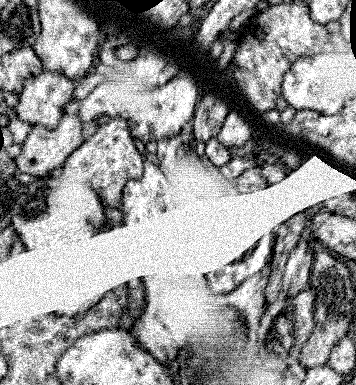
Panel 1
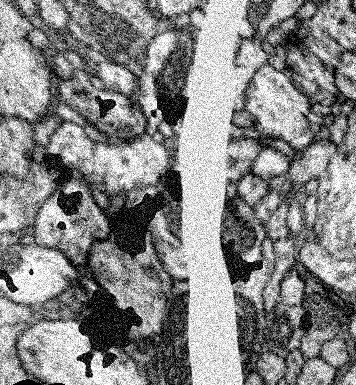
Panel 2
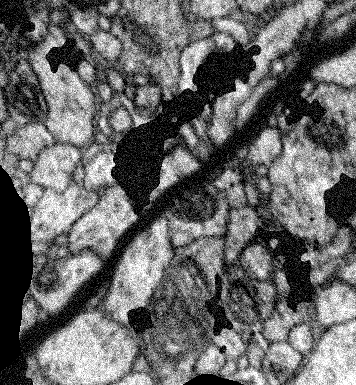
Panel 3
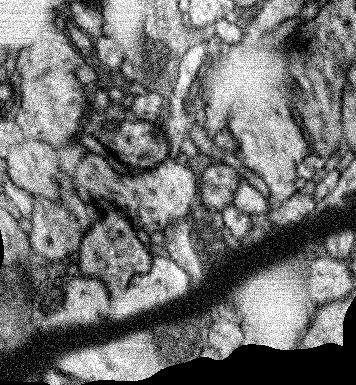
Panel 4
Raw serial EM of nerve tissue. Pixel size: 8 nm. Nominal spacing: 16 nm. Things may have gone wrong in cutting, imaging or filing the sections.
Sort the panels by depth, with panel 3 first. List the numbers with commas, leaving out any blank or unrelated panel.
3, 1, 4, 2

